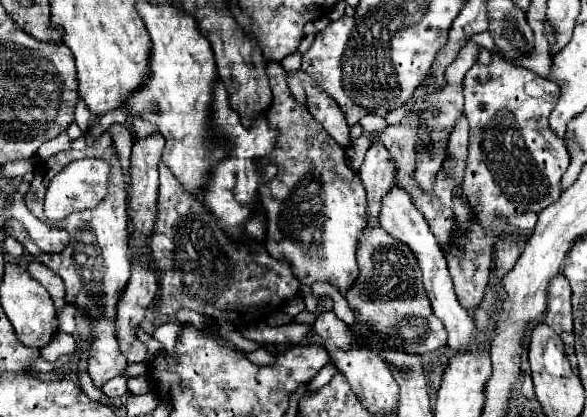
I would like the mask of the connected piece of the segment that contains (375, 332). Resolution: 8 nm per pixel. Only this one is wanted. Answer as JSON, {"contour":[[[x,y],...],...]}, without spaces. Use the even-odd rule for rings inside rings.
{"contour":[[[383,227],[365,229],[357,247],[357,263],[361,271],[347,293],[347,303],[359,315],[355,331],[365,335],[377,353],[381,353],[381,347],[391,347],[405,353],[425,355],[447,345],[445,327],[441,319],[433,315],[421,283],[421,269],[409,247],[387,235]],[[367,323],[373,329],[367,329]]]}

